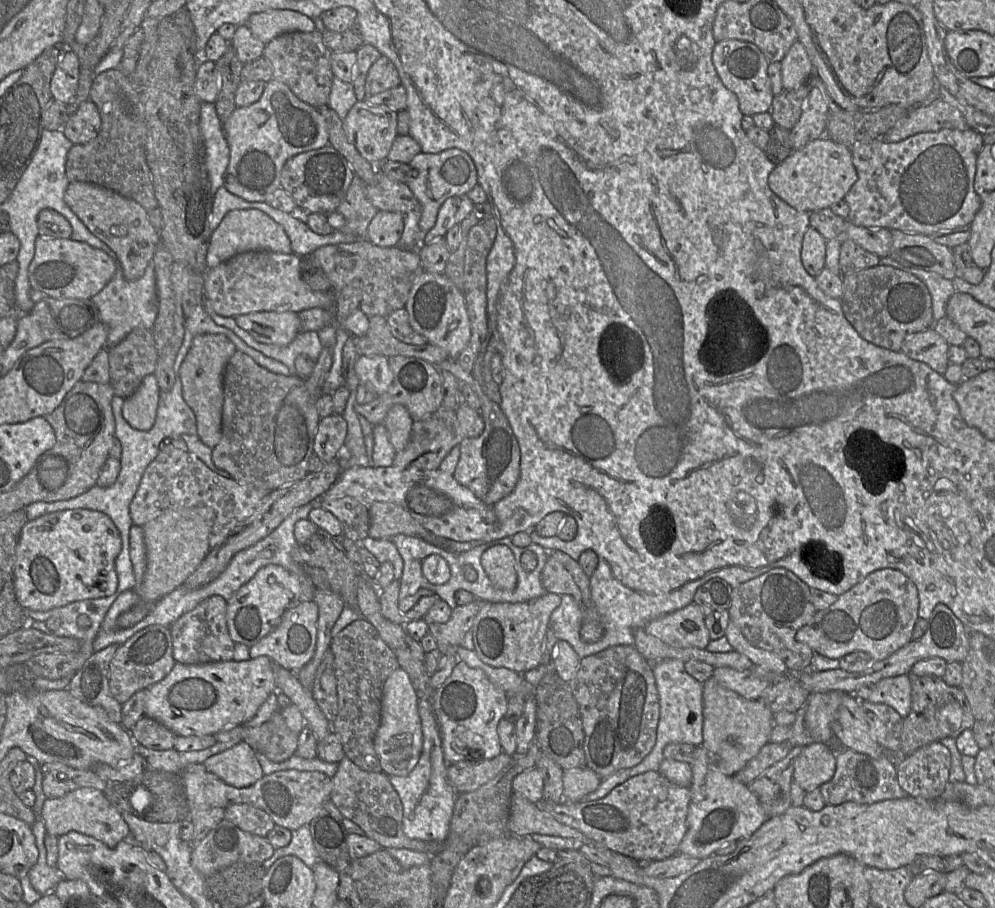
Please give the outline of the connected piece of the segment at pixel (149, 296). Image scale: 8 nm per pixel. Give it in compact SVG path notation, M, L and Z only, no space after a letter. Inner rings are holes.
M118 262L113 278L90 300L97 306L100 321L108 329L107 350L120 343L134 329L144 328L151 331L158 315L156 277L152 262L146 268L144 275L135 281L125 279L122 267Z

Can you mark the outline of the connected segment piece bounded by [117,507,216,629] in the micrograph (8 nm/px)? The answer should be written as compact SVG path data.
M210 508L171 509L143 526L147 566L139 589L140 600L118 618L119 628L133 627L148 615L154 603L184 584L211 549L210 533L215 518L215 513Z

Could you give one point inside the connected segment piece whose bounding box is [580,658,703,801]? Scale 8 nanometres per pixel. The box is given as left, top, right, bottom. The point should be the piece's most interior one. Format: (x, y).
(680, 695)

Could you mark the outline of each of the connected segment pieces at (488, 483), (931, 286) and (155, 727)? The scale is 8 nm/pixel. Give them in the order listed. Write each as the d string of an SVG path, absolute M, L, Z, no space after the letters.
M448 358L436 367L440 371L449 371L460 383L468 384L480 401L484 430L476 438L464 438L461 441L460 457L453 476L458 483L471 490L485 504L494 506L515 489L519 480L521 457L518 441L500 405L484 393L472 373L464 370L457 359Z
M890 256L880 258L880 264L905 271L921 280L926 285L931 296L934 321L946 316L946 304L949 298L955 293L952 280L942 277L936 272L905 267Z
M146 715L135 724L130 734L136 744L157 751L173 749L177 738L170 729Z

